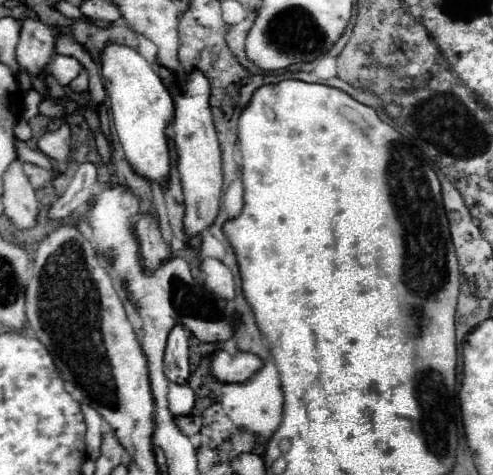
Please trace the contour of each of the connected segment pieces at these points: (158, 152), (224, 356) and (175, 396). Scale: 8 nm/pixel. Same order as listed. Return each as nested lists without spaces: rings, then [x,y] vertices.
[[[107,43],[101,51],[101,77],[111,101],[113,123],[123,145],[123,151],[135,173],[167,187],[169,149],[165,127],[173,117],[173,97],[169,87],[159,77],[157,69],[145,61],[135,49],[121,43]]]
[[[219,351],[219,355],[213,355],[211,361],[211,373],[221,383],[243,383],[247,381],[255,371],[263,367],[263,359],[253,353],[237,351],[235,355],[229,355],[227,351]]]
[[[169,383],[169,411],[175,417],[191,417],[193,407],[195,407],[193,389],[188,384]]]

